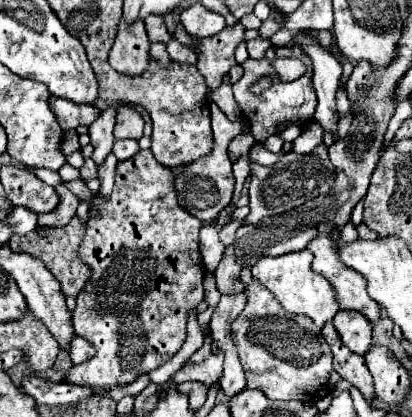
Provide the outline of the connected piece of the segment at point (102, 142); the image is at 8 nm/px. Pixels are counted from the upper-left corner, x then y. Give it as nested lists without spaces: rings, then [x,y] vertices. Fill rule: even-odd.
[[[107,108],[101,112],[101,116],[89,126],[89,136],[91,136],[91,146],[95,148],[93,160],[95,164],[103,164],[105,158],[113,150],[113,126],[115,126],[115,108]]]

